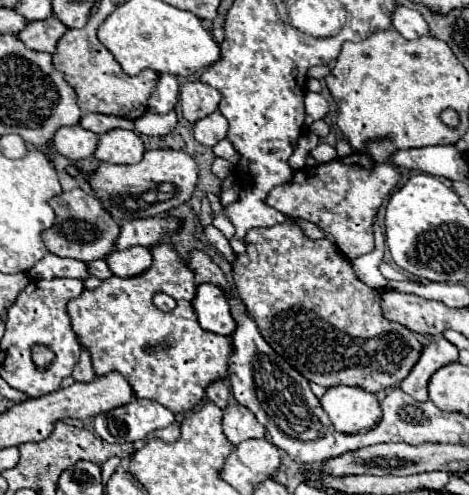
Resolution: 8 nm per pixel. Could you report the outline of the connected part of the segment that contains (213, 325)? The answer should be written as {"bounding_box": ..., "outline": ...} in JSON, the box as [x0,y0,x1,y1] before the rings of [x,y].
{"bounding_box":[192,282,234,336],"outline":[[[208,282],[198,286],[196,296],[192,300],[194,314],[198,318],[198,324],[214,334],[230,336],[230,330],[234,330],[234,318],[230,318],[230,306],[218,290],[218,286],[210,286]]]}

